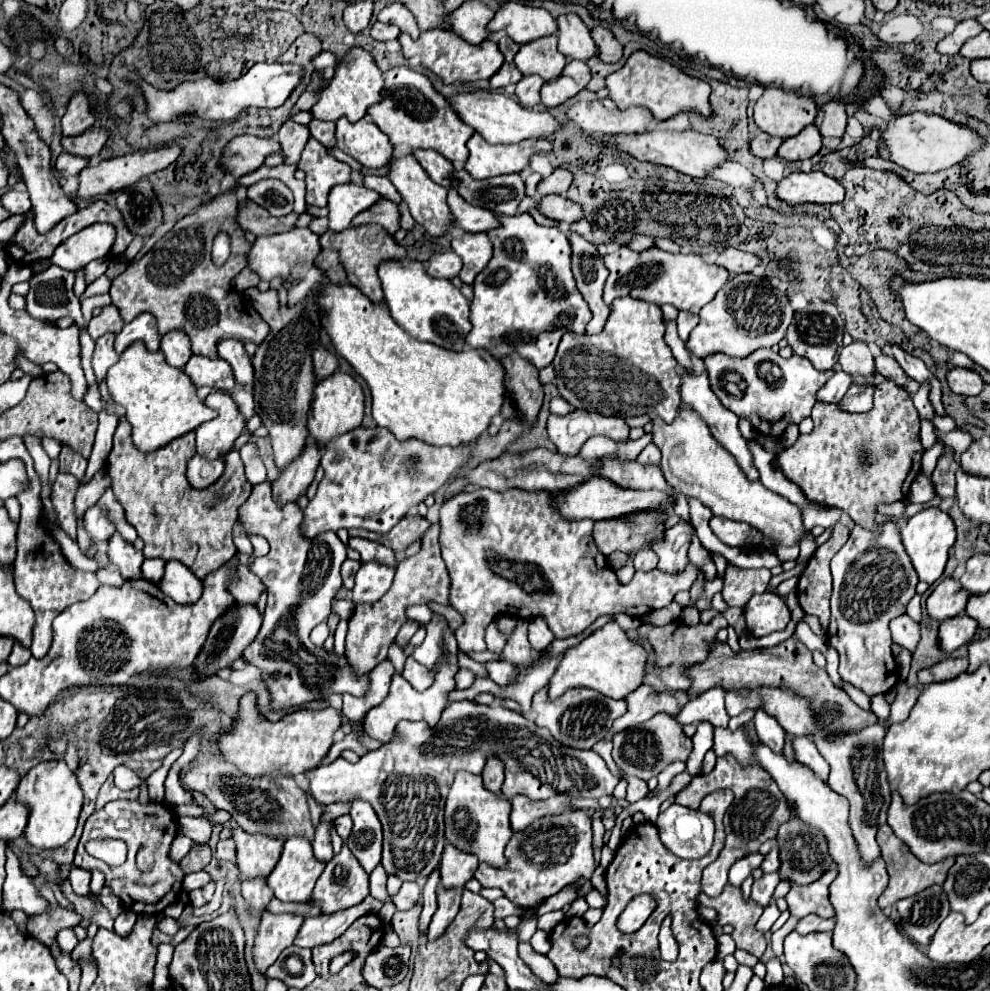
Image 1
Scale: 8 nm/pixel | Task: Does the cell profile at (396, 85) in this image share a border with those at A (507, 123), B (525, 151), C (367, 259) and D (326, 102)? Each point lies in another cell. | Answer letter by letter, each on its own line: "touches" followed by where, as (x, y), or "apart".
A: touches (458, 116)
B: touches (467, 149)
C: apart
D: touches (382, 94)

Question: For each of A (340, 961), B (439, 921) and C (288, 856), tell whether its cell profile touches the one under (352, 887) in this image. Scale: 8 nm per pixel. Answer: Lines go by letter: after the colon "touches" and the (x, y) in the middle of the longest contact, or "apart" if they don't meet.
A: apart
B: apart
C: touches (316, 881)

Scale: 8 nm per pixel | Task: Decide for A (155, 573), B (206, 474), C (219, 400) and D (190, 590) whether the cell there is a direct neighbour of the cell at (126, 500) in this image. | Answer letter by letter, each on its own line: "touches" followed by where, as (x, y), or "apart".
A: touches (157, 558)
B: touches (207, 486)
C: touches (195, 442)
D: touches (187, 567)

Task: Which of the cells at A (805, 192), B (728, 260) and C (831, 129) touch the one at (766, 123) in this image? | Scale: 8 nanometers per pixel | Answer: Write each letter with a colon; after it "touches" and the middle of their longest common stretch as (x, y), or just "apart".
A: apart
B: apart
C: touches (815, 116)

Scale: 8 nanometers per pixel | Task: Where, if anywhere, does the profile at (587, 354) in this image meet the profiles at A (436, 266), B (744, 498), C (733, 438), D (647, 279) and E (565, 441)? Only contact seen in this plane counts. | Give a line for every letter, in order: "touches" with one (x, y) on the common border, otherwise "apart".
A: apart
B: touches (672, 419)
C: touches (679, 387)
D: touches (634, 298)
E: touches (600, 414)

